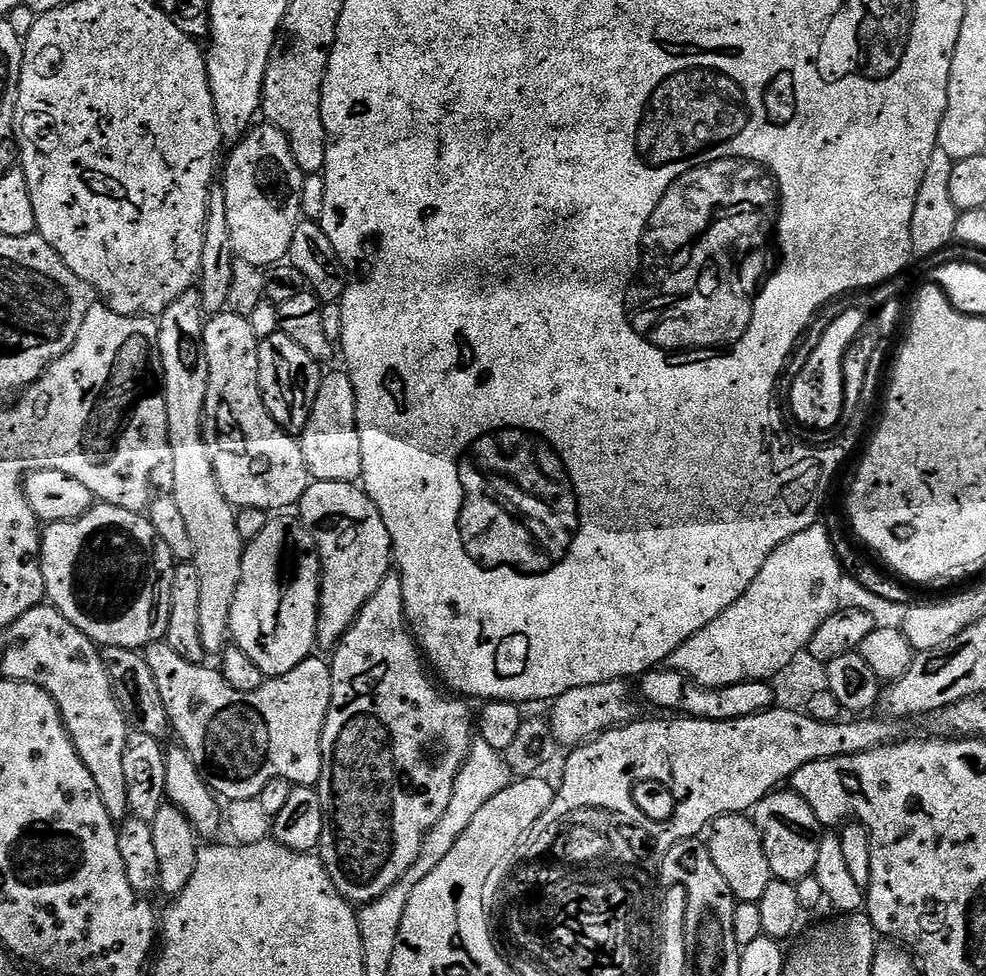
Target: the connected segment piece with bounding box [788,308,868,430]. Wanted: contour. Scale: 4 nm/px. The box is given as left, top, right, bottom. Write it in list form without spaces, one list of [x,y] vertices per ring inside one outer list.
[[[858,308],[840,313],[821,334],[800,372],[791,379],[788,408],[793,419],[801,426],[828,430],[841,423],[844,413],[843,362],[845,354],[867,326],[868,319]]]

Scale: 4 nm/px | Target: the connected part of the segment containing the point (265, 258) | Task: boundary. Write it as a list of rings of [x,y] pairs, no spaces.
[[[267,122],[257,123],[249,128],[244,139],[233,148],[236,149],[233,150],[228,165],[226,160],[222,168],[222,187],[226,194],[226,219],[230,221],[230,238],[239,259],[267,270],[287,257],[290,242],[294,242],[294,230],[302,219],[300,207],[306,174],[298,166],[286,134],[282,134],[282,130]]]

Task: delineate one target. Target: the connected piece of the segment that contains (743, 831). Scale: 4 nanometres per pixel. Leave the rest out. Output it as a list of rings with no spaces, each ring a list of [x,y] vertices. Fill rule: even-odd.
[[[735,812],[729,816],[718,817],[707,829],[706,843],[710,850],[710,858],[714,858],[714,866],[718,866],[722,878],[726,878],[737,901],[759,904],[762,894],[766,894],[766,886],[770,886],[774,877],[770,870],[770,862],[766,862],[762,834],[758,834],[751,815]]]

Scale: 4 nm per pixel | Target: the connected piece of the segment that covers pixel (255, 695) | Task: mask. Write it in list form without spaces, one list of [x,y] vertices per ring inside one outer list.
[[[166,642],[149,644],[147,648],[143,649],[142,653],[146,664],[150,666],[151,673],[154,674],[155,682],[158,684],[158,691],[168,715],[171,731],[174,736],[176,732],[177,738],[180,739],[177,740],[179,747],[185,748],[190,754],[194,766],[200,768],[204,780],[217,797],[223,798],[225,801],[255,800],[262,794],[262,786],[266,786],[266,782],[271,780],[289,780],[293,786],[302,788],[316,788],[319,785],[320,775],[322,774],[322,730],[326,722],[326,714],[330,710],[330,698],[332,697],[332,666],[327,659],[319,660],[319,655],[313,654],[298,666],[294,666],[294,670],[290,670],[290,674],[265,679],[264,684],[258,686],[258,690],[243,692],[242,690],[234,690],[234,686],[230,686],[230,682],[226,682],[226,678],[215,667],[208,668],[209,666],[204,664],[186,662],[186,658],[178,655]]]

